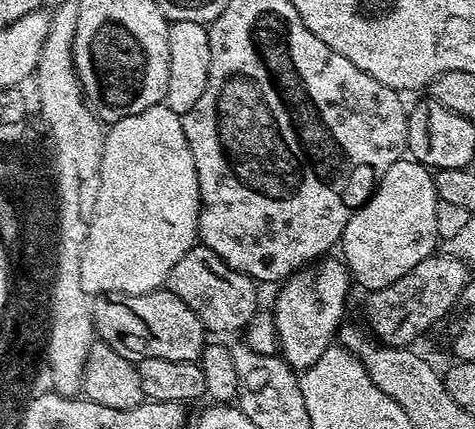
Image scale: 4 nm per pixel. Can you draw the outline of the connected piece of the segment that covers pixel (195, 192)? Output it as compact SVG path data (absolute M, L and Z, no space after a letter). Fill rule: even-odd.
M160 103L109 125L102 142L100 190L80 258L80 282L86 293L131 296L159 291L172 266L176 266L198 240L198 207L201 205L196 162L192 162L192 150L188 150L188 138L184 138L181 116Z

